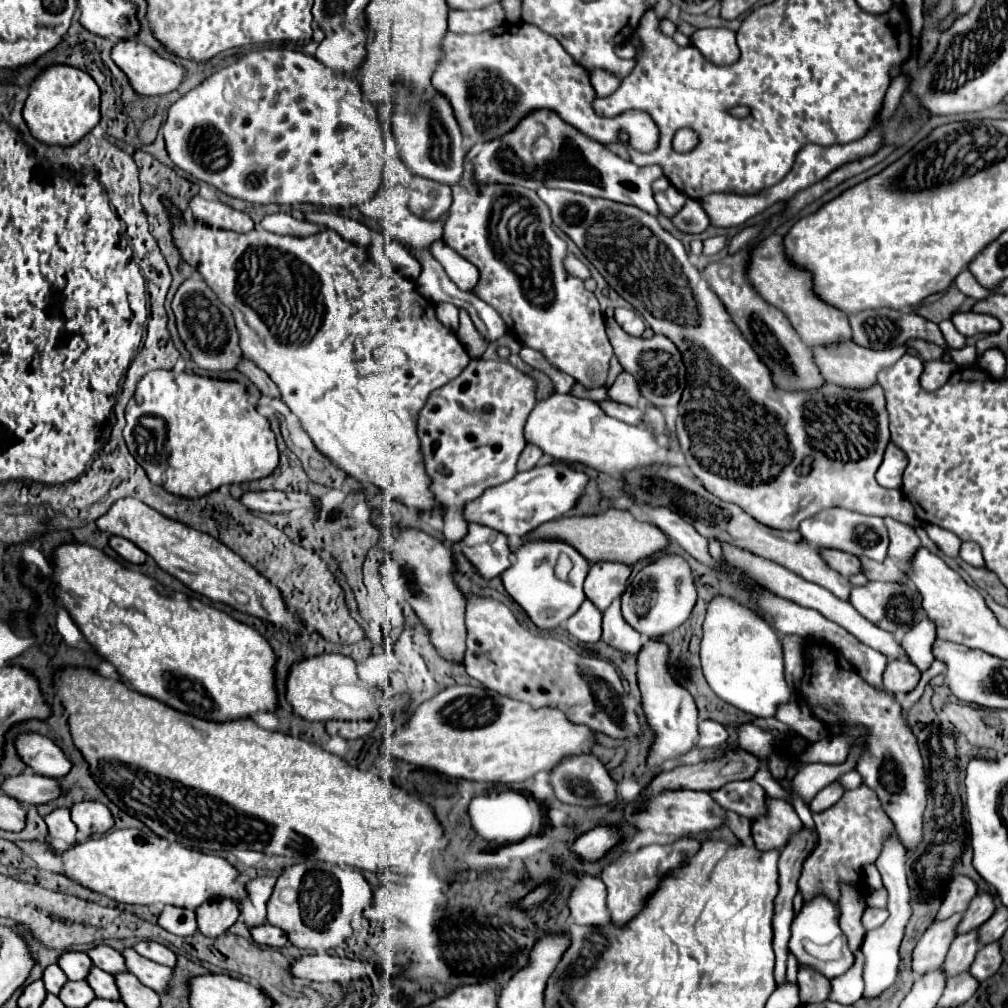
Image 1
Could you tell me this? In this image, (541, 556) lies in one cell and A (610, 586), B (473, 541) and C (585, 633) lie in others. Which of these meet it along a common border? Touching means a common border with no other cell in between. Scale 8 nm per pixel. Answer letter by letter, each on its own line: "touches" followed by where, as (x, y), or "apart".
A: touches (583, 583)
B: touches (510, 565)
C: touches (575, 612)

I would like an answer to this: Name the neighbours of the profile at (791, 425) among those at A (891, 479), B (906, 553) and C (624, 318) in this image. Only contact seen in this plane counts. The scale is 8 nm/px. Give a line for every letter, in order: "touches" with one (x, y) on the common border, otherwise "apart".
A: touches (877, 470)
B: touches (899, 521)
C: touches (638, 313)

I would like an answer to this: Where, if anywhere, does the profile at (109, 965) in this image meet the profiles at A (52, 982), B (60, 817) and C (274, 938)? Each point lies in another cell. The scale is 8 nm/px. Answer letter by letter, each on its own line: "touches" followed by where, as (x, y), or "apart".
A: apart
B: apart
C: apart

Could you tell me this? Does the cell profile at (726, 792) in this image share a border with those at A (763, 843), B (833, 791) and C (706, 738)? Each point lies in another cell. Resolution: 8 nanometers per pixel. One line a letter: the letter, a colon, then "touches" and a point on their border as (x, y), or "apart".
A: touches (767, 810)
B: apart
C: apart

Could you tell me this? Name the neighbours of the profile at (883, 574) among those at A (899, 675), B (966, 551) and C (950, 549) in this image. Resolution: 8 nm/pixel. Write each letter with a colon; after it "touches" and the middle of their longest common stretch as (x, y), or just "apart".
A: apart
B: apart
C: apart

